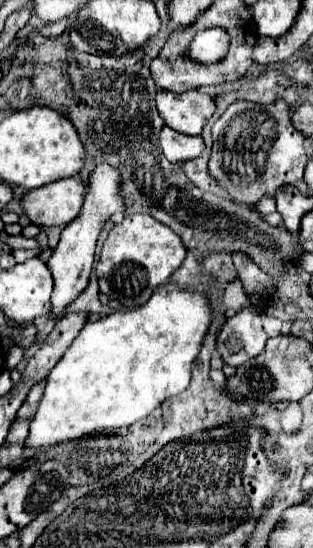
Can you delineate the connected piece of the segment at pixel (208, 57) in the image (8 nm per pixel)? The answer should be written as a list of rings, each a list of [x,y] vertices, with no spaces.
[[[211,26],[205,30],[197,30],[195,38],[189,44],[189,58],[199,64],[215,64],[229,50],[229,34],[221,26]]]

